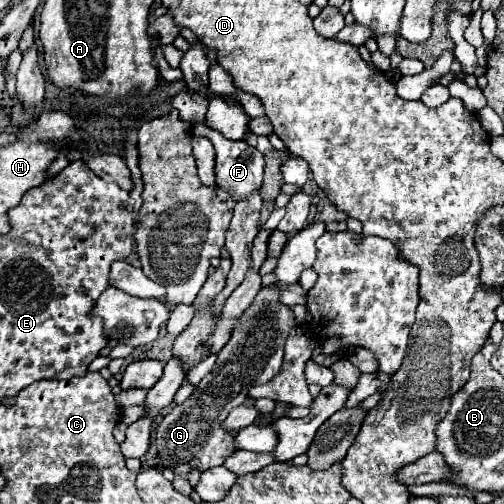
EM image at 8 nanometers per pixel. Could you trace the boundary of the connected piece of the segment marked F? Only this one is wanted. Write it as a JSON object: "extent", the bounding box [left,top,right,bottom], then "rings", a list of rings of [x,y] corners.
{"extent":[194,124,264,200],"rings":[[[206,124],[194,126],[196,136],[208,136],[216,148],[216,184],[224,188],[236,200],[244,200],[256,190],[262,188],[262,170],[264,170],[264,154],[248,146],[244,140],[228,140],[224,134],[216,130],[208,130]]]}

